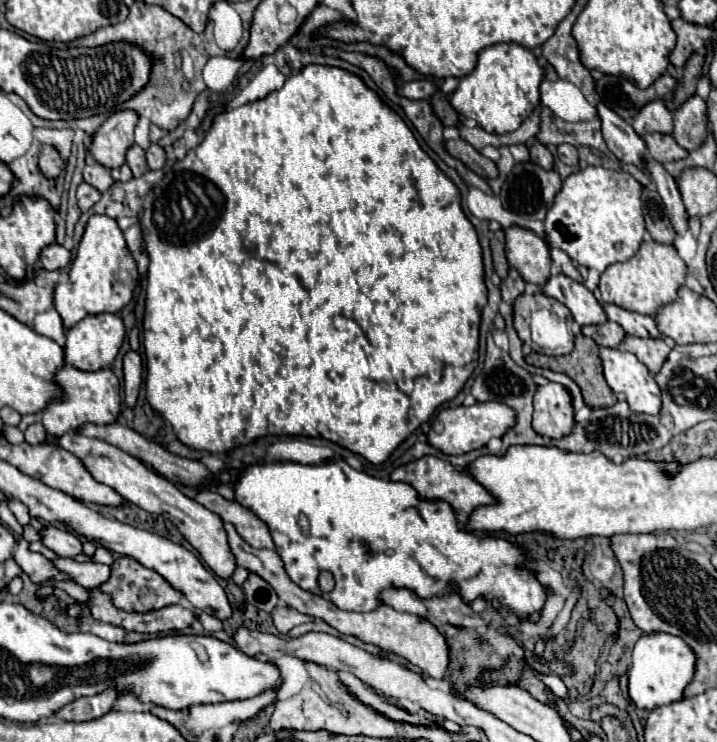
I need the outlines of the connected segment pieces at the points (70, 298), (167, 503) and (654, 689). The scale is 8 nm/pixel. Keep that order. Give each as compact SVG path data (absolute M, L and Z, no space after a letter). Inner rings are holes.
M92 215L86 229L84 229L82 239L80 239L76 259L68 271L68 281L58 283L56 291L54 291L54 307L62 317L64 329L74 327L78 321L82 321L88 315L116 313L132 301L134 287L114 283L112 273L116 269L126 269L126 271L130 271L132 277L138 277L136 263L126 249L124 235L118 229L116 221L106 215Z
M72 431L72 433L66 433L66 435L60 437L60 447L64 447L76 459L80 459L80 463L86 467L86 471L90 471L90 475L96 481L112 487L126 501L138 505L140 509L144 509L148 513L158 513L158 515L166 513L166 517L180 529L180 533L202 555L206 565L218 577L230 579L234 575L234 571L238 569L238 563L236 563L236 557L234 557L234 553L232 553L232 549L228 545L228 535L224 531L224 523L216 513L202 507L194 499L188 499L184 493L180 493L176 489L174 483L170 483L162 475L148 469L142 461L134 459L132 455L124 453L122 449L118 449L118 447L114 447L114 445L102 441L102 439L92 439L92 437L86 437L82 433Z
M650 633L642 635L634 645L632 665L628 671L628 695L638 709L652 711L662 705L676 703L684 697L684 689L694 679L696 673L696 653L678 635L670 633Z

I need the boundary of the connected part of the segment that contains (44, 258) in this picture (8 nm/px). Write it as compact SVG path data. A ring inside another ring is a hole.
M52 243L48 247L42 249L40 253L40 261L42 267L48 271L56 271L56 269L64 269L70 263L70 251L66 251L62 245Z

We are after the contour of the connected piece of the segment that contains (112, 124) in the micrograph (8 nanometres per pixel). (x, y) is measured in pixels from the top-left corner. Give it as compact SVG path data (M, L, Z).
M116 111L114 115L110 115L92 135L92 159L108 169L120 167L126 161L126 149L134 143L136 121L138 115L134 111Z

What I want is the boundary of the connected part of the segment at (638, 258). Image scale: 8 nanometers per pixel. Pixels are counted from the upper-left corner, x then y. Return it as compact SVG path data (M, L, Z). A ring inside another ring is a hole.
M650 239L644 241L638 253L626 263L614 263L606 267L606 271L600 275L598 287L604 303L614 303L628 311L636 311L644 315L654 315L662 305L674 299L678 287L684 285L684 277L686 277L686 263L678 255L674 245L664 245Z

